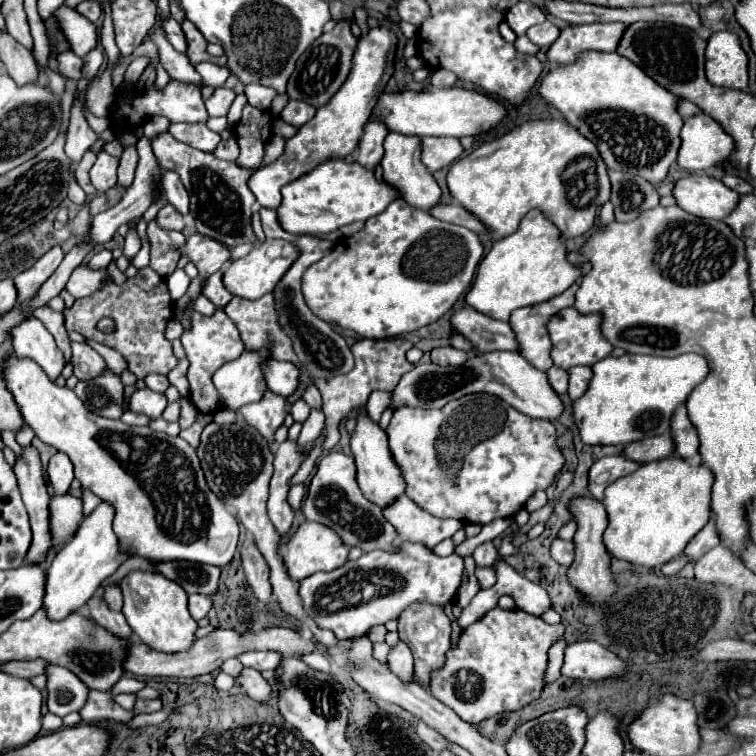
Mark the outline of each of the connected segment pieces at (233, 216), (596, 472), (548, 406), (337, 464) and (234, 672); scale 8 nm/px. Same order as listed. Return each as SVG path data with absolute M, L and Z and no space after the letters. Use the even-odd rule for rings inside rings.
M162 132L152 138L152 152L162 170L178 172L184 188L190 194L190 216L194 218L196 230L200 234L210 236L228 248L238 244L256 244L256 236L250 226L252 204L256 198L246 186L246 180L252 174L250 170L238 168L236 162L218 160L210 152L180 144L170 132Z
M604 456L598 462L594 462L594 466L590 468L590 494L596 500L604 500L604 490L606 486L610 486L612 482L616 482L622 476L632 474L634 470L638 470L640 464L636 464L634 460L626 458L626 456Z
M484 352L468 358L462 366L438 366L438 364L416 364L408 374L402 376L400 384L392 392L392 408L412 406L412 408L440 408L450 400L464 394L486 392L504 398L518 412L538 418L538 420L558 420L564 412L560 396L548 386L546 372L532 368L528 360L520 358L518 352Z
M328 452L328 456L320 460L316 476L310 482L308 496L302 504L302 512L306 520L332 528L344 540L344 544L360 546L364 552L376 548L388 550L392 548L392 542L398 540L396 530L392 528L392 524L388 524L388 520L384 520L382 510L376 508L376 504L372 504L370 500L366 500L360 492L356 484L354 458L342 452Z
M230 658L226 660L220 668L222 671L225 673L227 672L236 680L243 669L243 665L237 658Z

